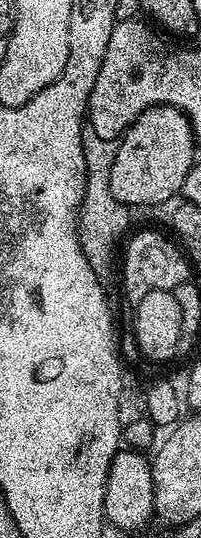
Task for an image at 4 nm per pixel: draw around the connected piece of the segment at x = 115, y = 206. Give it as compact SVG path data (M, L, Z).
M86 131L83 135L82 153L85 154L86 184L82 204L76 215L78 242L90 269L101 278L107 278L110 274L111 263L114 260L116 263L117 260L115 243L128 235L127 227L131 224L132 209L117 198L113 198L113 190L109 186L109 174L113 170L116 147L116 141L101 138L93 131Z

